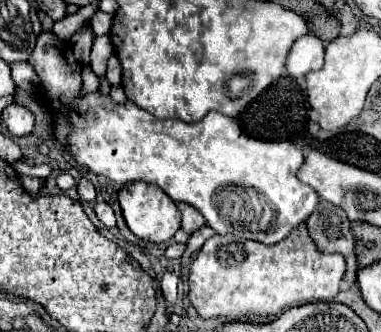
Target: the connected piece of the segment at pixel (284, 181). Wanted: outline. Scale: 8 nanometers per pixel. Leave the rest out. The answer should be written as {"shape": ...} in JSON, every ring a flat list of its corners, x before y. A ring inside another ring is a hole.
{"shape":[[43,31,43,33,37,37,37,45,35,45,35,49,33,49,33,55,31,55,29,63,33,65,35,73,37,73,39,79,43,81,47,105,49,105,51,109,63,113,63,115,71,121,71,125,73,125,73,131,71,131,71,135,69,135,69,143,67,143,67,145,71,147,71,155,77,159,79,165,91,169,91,171,97,173,97,175,105,175,107,179,111,179,111,181,115,181,115,183,121,183,121,185,133,183,133,181,155,183,155,185,159,185,173,201,183,201,183,203,189,203,189,205,197,207,197,209,203,213,207,225,213,227,215,233,219,233,219,235,231,233,231,235,237,235,237,237,243,237,243,239,253,239,253,241,259,241,259,243,265,243,265,245,275,245,275,243,279,243,283,237,287,237,299,223,303,223,303,221,313,213,313,209,315,209,317,203,319,203,317,191,297,179,297,171,299,171,301,165,305,163,305,155,303,155,301,149,297,149,291,141,259,141,259,139,247,137,247,135,241,131,241,127,237,125,235,119,229,119,227,115,221,115,221,113,217,113,217,111,209,111,209,113,207,113,201,121,197,121,197,123,183,123,183,121,179,121,179,119,157,119,157,117,153,117,151,113,145,113,143,109,139,109,139,107,137,107,135,103,131,103,131,101,127,101,125,105,117,105,111,97,103,97,103,95,99,95,97,91,83,97,83,95,81,95,81,65,75,61,75,57,73,57,73,53,71,53,71,47,69,47,65,41,59,41,53,33,45,33,45,31]]}

